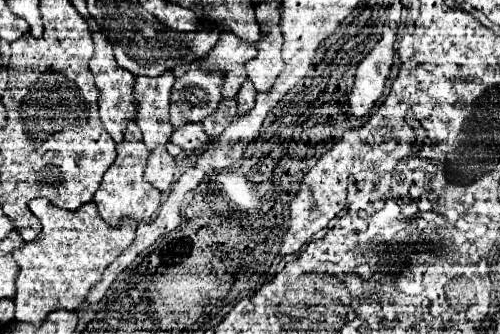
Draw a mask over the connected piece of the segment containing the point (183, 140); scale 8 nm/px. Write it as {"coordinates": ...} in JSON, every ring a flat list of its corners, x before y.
{"coordinates":[[195,122,185,124,185,126,177,128,177,130,171,134,171,142,177,144,177,146,181,146,181,148,187,150,187,152,199,150,201,146,205,146,205,140,209,140,207,134,201,130,201,124,195,124]]}

